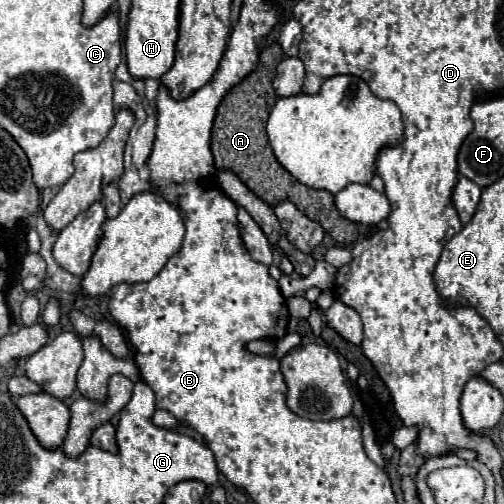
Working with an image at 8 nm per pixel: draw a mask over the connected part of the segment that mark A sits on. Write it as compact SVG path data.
M272 44L260 52L260 62L258 68L252 70L240 84L230 88L224 96L224 100L218 106L214 128L212 128L212 154L214 154L214 166L228 168L240 176L240 180L264 202L270 206L276 206L282 200L290 200L296 204L296 208L306 214L310 220L316 220L334 240L338 246L346 246L356 242L358 230L356 224L342 218L340 212L334 206L334 194L326 190L314 190L304 184L300 184L288 170L284 170L266 136L266 120L272 110L272 106L278 100L278 94L274 92L272 78L276 74L276 62L284 58L284 52L278 44Z

